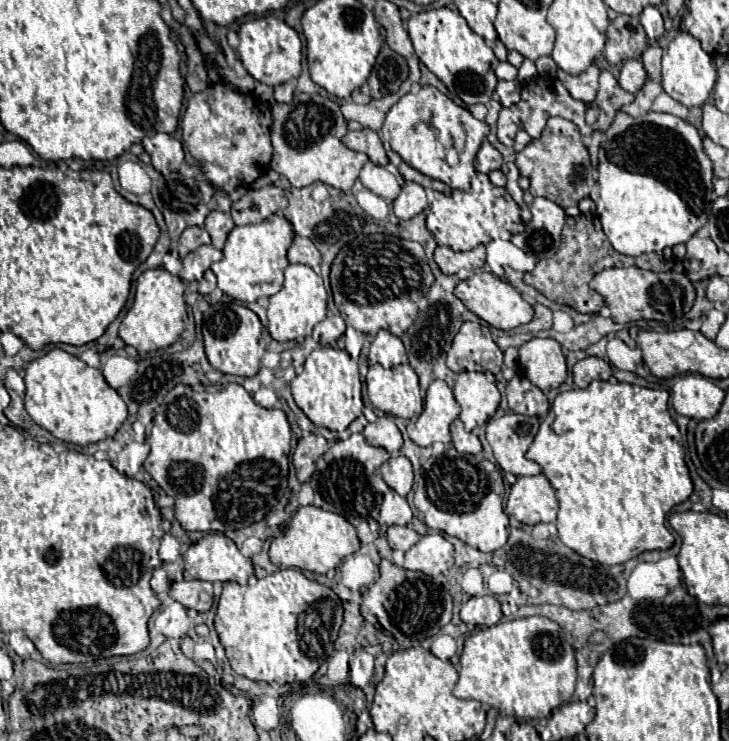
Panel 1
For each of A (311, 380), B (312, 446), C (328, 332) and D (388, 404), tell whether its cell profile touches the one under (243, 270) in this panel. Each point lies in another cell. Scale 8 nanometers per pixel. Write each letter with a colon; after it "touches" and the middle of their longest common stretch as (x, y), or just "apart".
A: apart
B: apart
C: apart
D: apart

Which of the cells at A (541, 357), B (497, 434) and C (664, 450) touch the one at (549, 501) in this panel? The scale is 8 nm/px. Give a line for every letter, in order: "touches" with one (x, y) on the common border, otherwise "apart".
A: apart
B: touches (529, 475)
C: touches (553, 490)

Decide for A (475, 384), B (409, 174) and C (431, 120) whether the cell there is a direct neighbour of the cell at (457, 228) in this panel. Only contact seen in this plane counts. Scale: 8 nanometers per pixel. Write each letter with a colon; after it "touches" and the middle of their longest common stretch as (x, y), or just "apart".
A: apart
B: touches (443, 192)
C: touches (468, 187)

